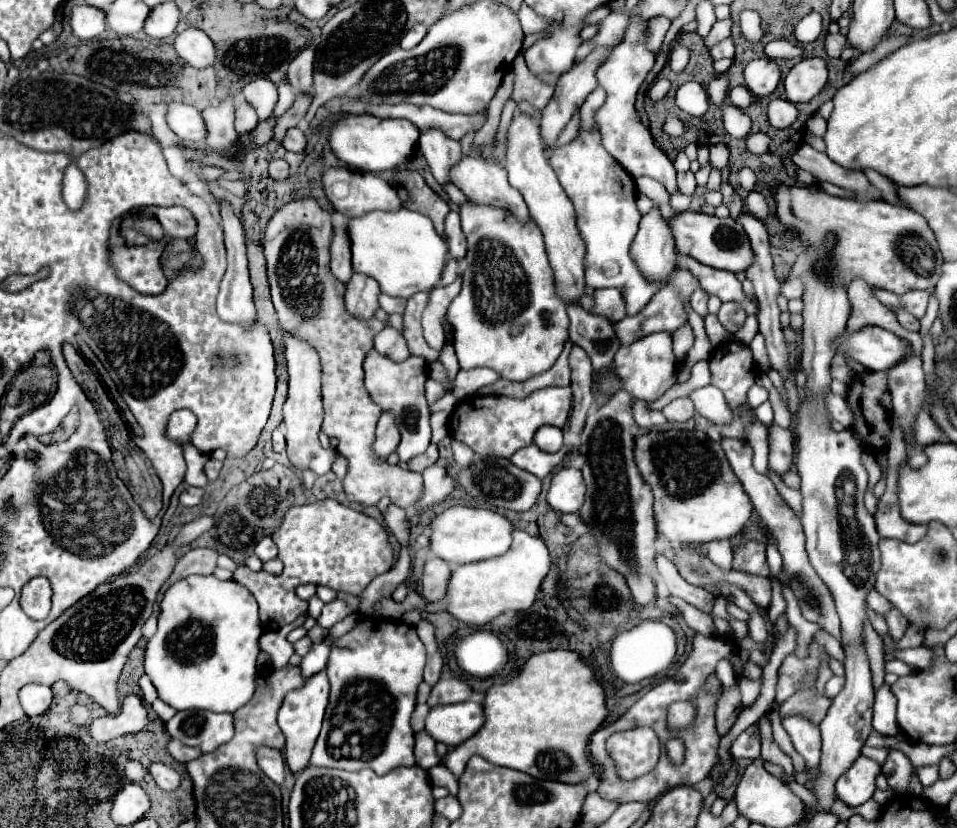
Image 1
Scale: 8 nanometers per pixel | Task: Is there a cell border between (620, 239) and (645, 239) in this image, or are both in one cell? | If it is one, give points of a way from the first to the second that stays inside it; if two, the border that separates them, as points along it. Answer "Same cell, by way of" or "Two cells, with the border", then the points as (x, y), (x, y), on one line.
Two cells, with the border (643, 216), (638, 233), (629, 249), (630, 256), (638, 267), (639, 273), (642, 273), (648, 282), (661, 284)

